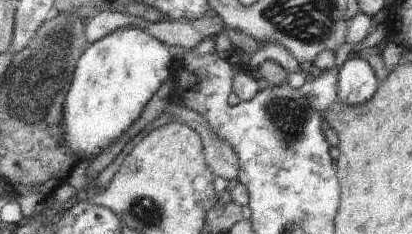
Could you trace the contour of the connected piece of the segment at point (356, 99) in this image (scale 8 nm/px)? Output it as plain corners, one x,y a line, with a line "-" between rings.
353,55
340,67
338,74
338,102
360,106
368,102
378,90
376,74
368,61

